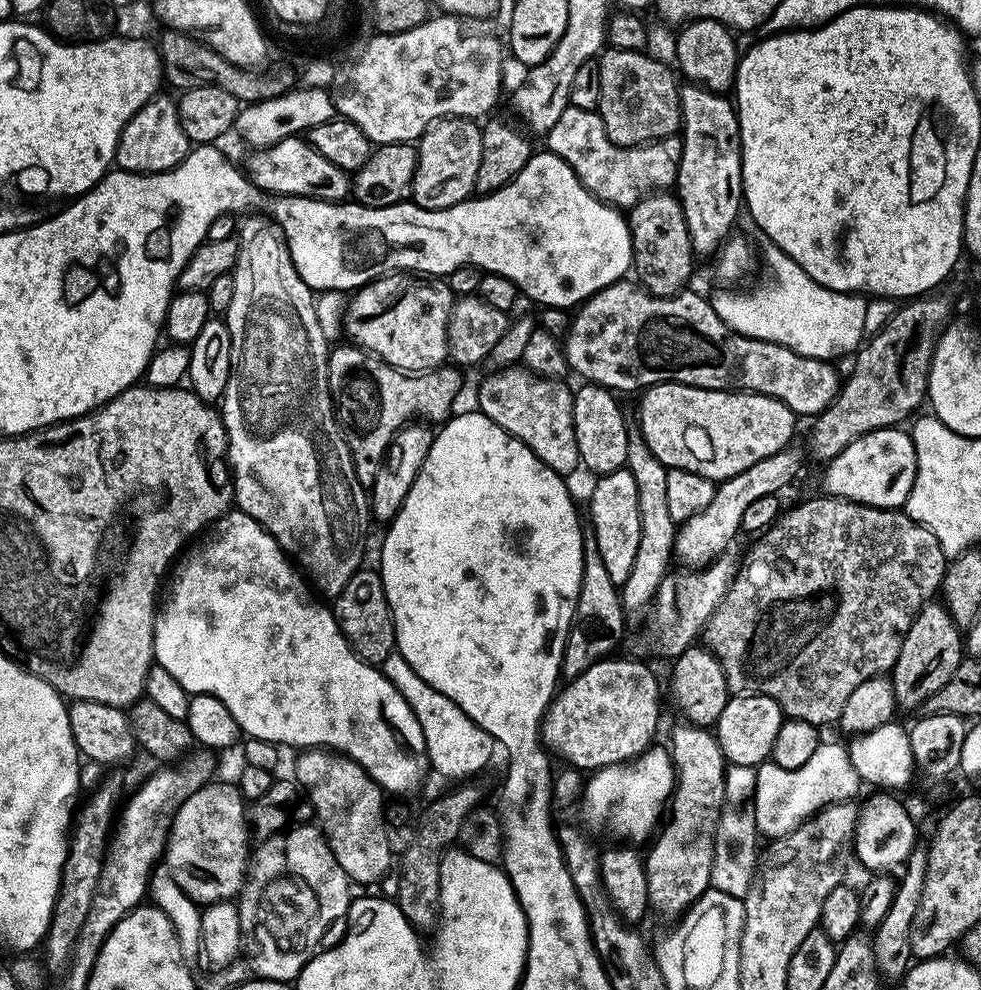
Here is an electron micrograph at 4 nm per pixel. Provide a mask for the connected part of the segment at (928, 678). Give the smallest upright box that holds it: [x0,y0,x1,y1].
[890,602,962,709]

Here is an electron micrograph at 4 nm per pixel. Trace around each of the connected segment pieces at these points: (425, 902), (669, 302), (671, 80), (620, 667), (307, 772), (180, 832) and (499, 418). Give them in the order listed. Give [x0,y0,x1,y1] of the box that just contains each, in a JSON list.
[[394,782,481,930],[562,278,842,418],[598,47,681,148],[540,658,662,770],[294,748,394,884],[167,783,254,906],[476,366,581,477]]

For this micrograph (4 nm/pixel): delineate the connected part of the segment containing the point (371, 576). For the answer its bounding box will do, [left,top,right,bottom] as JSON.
[331,566,397,665]

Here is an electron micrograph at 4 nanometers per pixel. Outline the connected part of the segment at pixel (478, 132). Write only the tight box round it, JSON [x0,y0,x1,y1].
[411,116,482,210]

